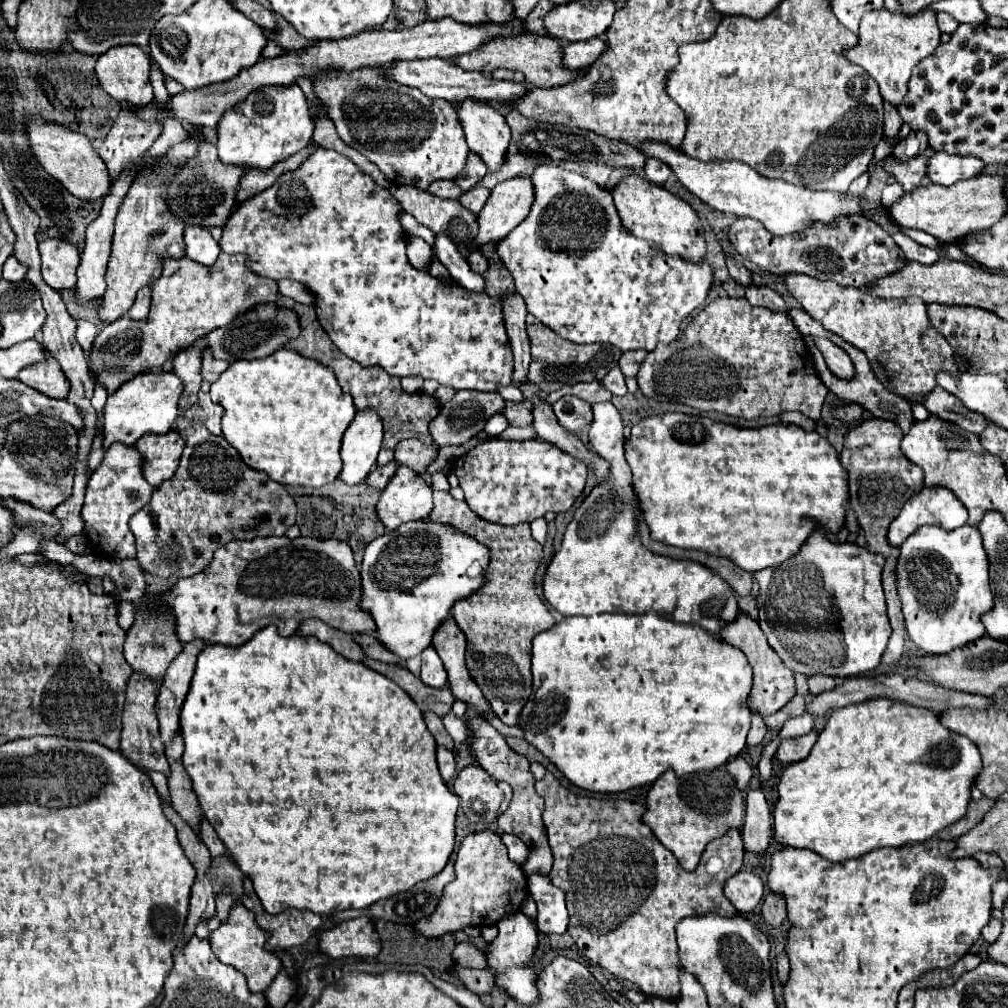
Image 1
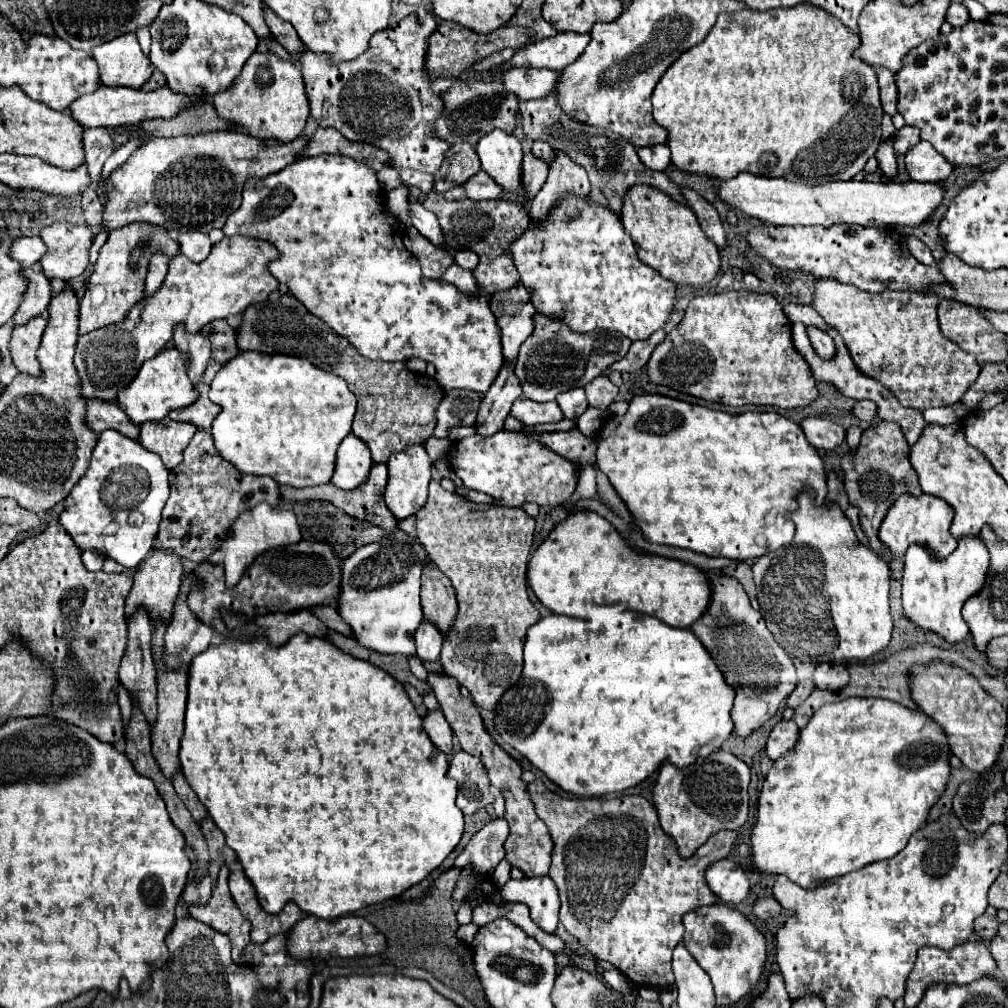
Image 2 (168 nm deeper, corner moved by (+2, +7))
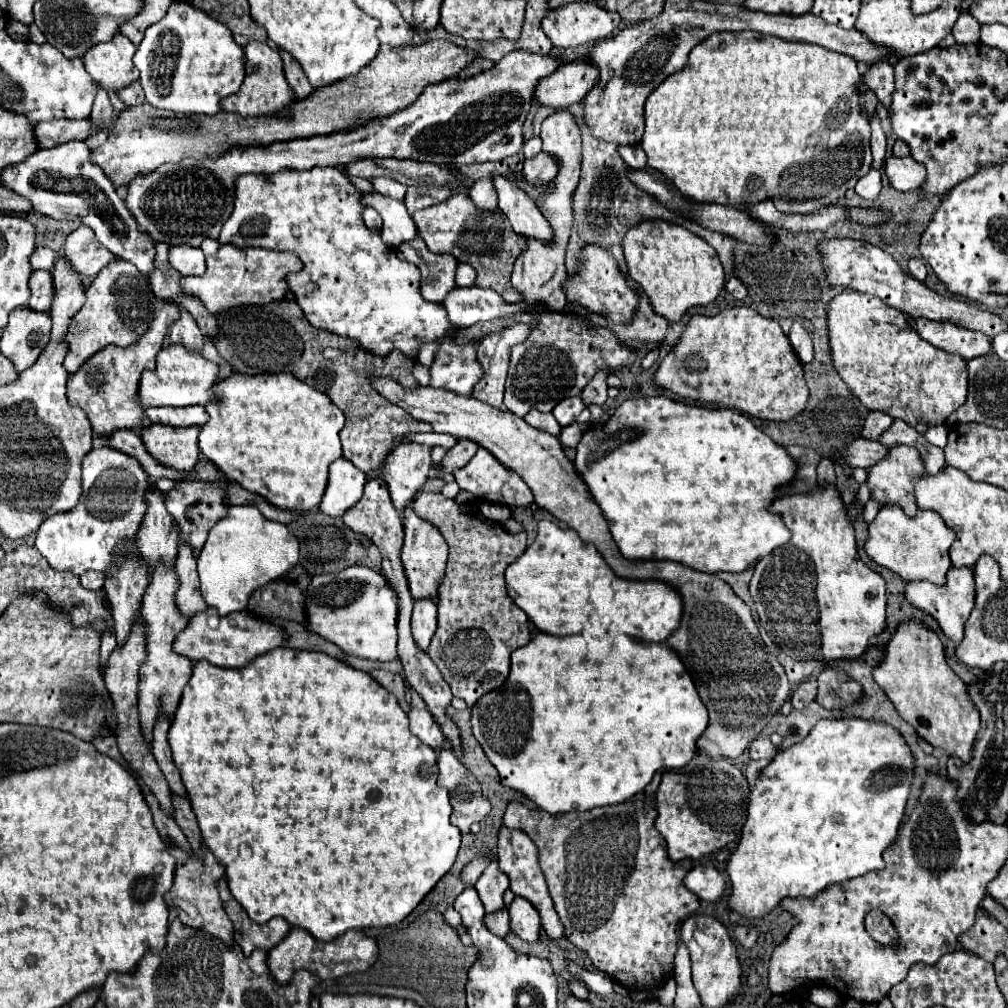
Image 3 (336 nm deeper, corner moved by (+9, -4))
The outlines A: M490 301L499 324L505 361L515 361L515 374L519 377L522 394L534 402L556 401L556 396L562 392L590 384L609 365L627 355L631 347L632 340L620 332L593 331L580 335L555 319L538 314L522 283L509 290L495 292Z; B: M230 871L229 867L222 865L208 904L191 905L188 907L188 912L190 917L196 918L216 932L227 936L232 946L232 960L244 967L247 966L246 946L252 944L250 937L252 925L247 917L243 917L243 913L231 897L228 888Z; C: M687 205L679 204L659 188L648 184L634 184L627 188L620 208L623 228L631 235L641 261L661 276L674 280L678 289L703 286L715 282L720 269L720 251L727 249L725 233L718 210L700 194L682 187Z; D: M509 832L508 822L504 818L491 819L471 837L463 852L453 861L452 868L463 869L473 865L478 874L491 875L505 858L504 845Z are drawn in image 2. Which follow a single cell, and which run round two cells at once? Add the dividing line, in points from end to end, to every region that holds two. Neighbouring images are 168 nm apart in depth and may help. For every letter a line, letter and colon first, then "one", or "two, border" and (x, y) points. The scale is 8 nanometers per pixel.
A: two, border (537, 314), (533, 317), (533, 328), (530, 334), (520, 344), (515, 361)
B: one
C: two, border (687, 205), (696, 216), (700, 229), (720, 250)
D: one

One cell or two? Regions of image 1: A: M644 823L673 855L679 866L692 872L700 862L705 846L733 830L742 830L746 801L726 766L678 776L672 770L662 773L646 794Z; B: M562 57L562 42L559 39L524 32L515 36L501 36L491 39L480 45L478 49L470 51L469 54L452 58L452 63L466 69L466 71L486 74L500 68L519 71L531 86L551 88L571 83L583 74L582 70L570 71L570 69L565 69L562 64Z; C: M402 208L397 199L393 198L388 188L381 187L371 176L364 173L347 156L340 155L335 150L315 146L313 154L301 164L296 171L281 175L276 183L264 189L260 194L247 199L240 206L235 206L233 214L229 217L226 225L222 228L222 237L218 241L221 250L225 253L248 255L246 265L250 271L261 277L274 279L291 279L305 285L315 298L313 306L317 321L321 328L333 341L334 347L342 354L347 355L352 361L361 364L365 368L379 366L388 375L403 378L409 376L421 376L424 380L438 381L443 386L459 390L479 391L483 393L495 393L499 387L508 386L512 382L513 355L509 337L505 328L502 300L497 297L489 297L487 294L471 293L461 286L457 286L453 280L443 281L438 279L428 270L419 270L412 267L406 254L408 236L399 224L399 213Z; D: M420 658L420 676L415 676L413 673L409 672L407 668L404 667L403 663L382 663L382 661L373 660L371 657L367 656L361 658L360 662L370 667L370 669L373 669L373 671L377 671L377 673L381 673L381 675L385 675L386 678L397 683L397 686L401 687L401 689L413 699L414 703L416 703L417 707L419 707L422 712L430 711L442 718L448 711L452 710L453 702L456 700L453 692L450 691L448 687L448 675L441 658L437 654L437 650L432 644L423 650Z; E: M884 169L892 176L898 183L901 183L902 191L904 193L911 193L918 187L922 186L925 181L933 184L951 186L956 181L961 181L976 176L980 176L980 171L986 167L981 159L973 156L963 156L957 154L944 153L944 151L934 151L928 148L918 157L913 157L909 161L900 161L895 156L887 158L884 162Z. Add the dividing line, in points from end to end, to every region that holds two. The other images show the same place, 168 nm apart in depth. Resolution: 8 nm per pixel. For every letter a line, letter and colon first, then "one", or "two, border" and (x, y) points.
A: one
B: one
C: one
D: two, border (420, 676), (420, 680), (430, 686), (437, 688), (447, 686)
E: two, border (936, 152), (927, 159), (925, 164), (925, 177), (927, 180)

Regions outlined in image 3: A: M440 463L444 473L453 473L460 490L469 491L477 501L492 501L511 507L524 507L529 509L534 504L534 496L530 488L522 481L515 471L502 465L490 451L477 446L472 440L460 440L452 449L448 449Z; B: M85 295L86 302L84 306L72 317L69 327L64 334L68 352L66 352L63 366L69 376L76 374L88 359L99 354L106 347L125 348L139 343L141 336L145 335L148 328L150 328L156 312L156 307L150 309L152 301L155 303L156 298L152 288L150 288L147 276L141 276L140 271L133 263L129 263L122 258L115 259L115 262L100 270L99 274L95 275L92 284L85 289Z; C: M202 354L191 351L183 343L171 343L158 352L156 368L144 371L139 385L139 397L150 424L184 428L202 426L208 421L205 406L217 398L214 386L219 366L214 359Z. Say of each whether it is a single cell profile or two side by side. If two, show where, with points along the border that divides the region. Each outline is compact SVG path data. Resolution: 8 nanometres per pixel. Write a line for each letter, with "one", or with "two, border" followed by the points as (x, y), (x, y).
A: two, border (479, 447), (464, 464), (452, 472)
B: one
C: two, border (204, 406), (201, 404), (190, 404), (187, 406), (152, 405), (145, 410)

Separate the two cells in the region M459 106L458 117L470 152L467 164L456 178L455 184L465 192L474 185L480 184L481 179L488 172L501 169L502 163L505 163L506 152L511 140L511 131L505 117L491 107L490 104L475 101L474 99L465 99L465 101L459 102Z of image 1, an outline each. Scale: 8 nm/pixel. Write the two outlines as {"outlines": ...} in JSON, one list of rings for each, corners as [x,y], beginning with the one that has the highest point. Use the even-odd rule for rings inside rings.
{"outlines":[[[[474,99],[460,101],[459,106],[458,117],[470,152],[481,157],[488,172],[499,171],[511,140],[505,117],[490,104]]],[[[469,152],[467,164],[461,174],[458,175],[458,178],[456,178],[455,184],[465,192],[474,185],[480,184],[481,179],[487,173],[487,166],[483,163],[481,157],[477,153]]]]}

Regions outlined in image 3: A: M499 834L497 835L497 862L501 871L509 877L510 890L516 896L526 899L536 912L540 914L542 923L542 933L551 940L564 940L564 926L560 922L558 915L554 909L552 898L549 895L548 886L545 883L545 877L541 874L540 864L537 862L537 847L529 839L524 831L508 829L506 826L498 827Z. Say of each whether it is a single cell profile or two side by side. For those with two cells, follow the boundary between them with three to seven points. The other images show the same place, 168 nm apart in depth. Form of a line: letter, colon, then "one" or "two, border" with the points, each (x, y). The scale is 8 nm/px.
A: one

